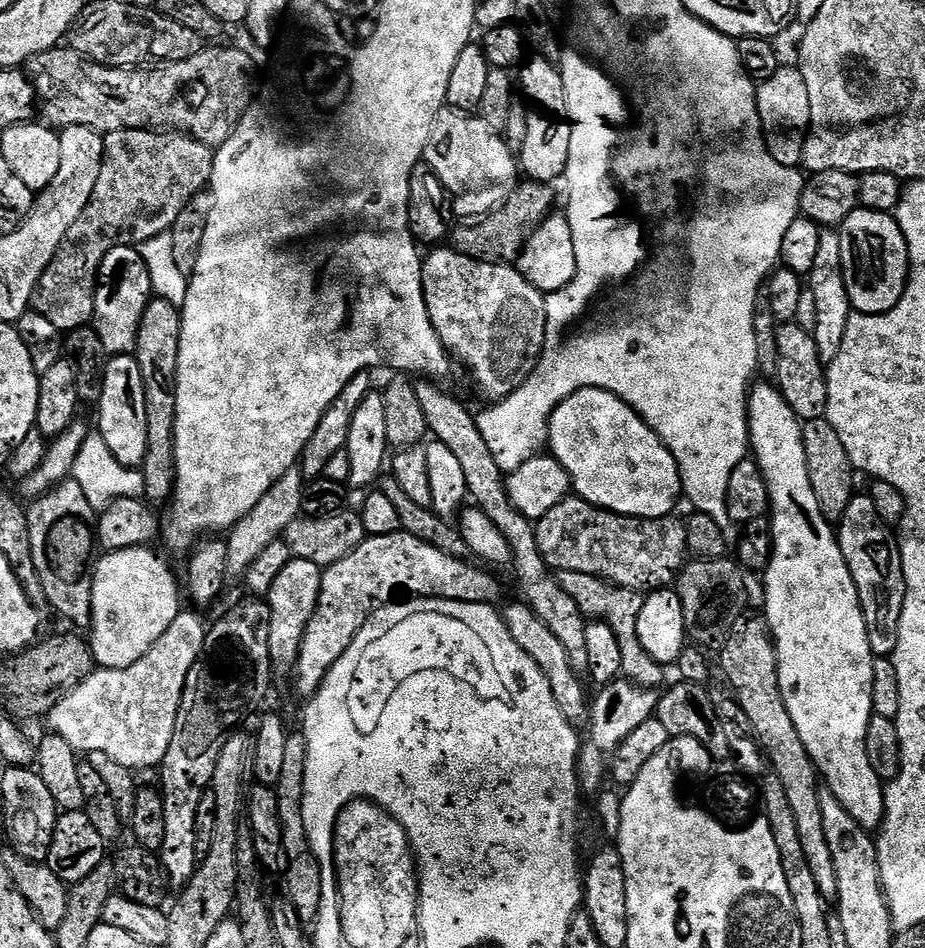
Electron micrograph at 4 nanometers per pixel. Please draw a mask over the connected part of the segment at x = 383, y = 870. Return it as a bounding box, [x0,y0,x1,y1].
[334,800,420,916]

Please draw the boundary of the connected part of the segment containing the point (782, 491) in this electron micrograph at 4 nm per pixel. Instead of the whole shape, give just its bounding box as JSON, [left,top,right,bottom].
[748,383,885,830]

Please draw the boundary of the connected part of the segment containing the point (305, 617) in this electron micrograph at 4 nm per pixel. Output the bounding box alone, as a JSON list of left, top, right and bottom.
[266,558,323,677]

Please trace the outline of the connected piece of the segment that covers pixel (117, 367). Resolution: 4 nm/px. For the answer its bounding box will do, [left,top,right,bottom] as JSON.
[98,355,146,469]

